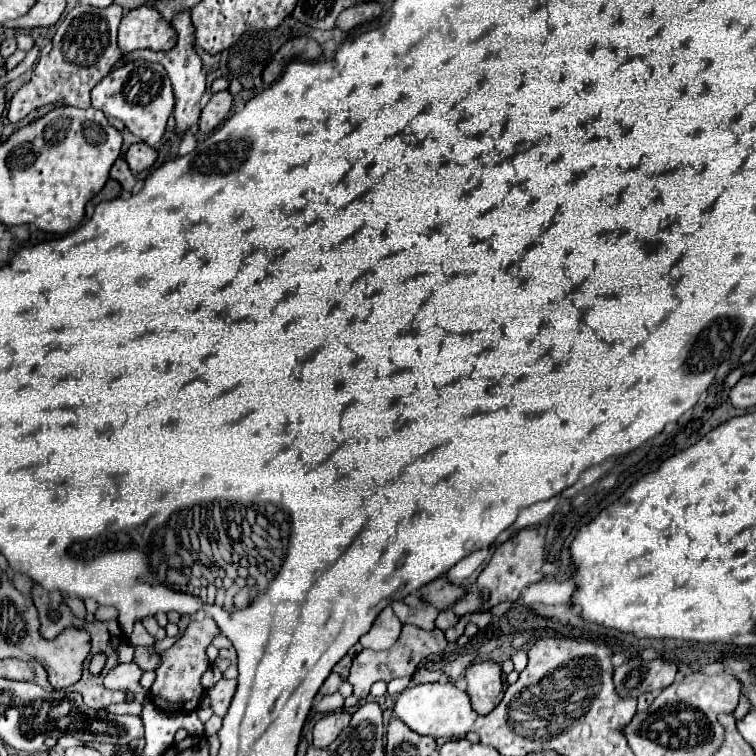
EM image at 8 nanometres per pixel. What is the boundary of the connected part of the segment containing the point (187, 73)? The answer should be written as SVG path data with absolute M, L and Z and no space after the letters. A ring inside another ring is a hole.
M190 10L178 12L172 18L172 28L178 34L178 42L176 42L176 46L172 50L166 52L166 56L164 56L164 52L138 50L138 52L126 52L126 54L122 54L120 62L134 62L138 58L144 58L144 60L160 62L166 68L166 72L168 72L168 76L172 80L174 96L176 96L176 106L174 106L176 132L184 132L190 126L198 124L198 118L200 118L200 96L206 90L206 76L204 76L204 70L202 70L202 60L200 60L200 56L194 50L194 24L190 24Z

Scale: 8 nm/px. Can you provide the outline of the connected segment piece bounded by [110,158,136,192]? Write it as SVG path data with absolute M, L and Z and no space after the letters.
M118 158L114 162L114 166L110 168L110 176L116 178L126 192L132 192L134 184L136 184L136 178L134 178L134 174L132 174L132 170L130 170L130 166L128 166L128 162L124 158Z

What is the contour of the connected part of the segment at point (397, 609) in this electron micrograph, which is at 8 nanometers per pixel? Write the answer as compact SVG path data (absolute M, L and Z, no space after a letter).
M394 602L392 608L394 608L394 614L400 618L402 624L416 624L422 628L434 628L434 620L440 614L436 608L430 608L430 606L410 608L404 602Z

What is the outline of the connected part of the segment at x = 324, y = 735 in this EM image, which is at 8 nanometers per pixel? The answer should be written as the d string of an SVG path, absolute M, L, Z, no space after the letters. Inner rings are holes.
M346 710L332 712L332 714L326 714L324 718L320 718L314 724L314 730L312 730L314 746L316 748L326 748L348 726L348 722L350 722L350 714Z

